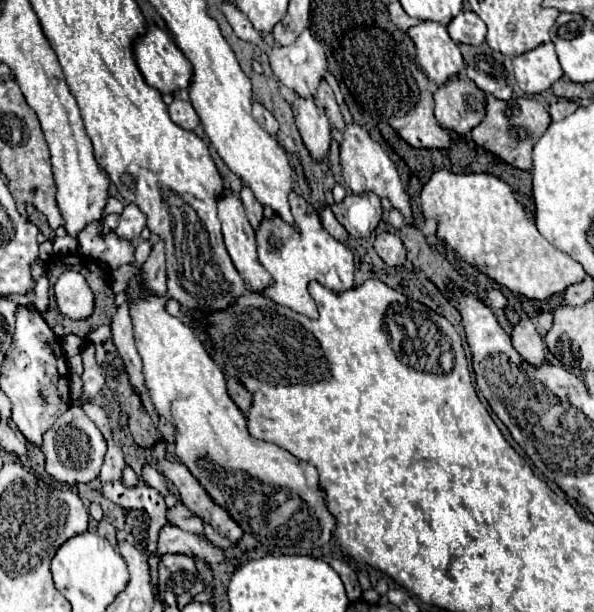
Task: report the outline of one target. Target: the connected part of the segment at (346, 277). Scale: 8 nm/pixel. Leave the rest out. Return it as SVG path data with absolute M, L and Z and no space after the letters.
M290 192L288 200L296 226L290 226L278 214L274 214L272 218L264 218L254 230L258 262L274 280L264 288L264 294L276 304L288 306L308 318L316 318L316 304L308 294L308 282L318 280L334 292L350 290L354 286L354 254L346 244L338 242L324 230L318 212L300 194Z

